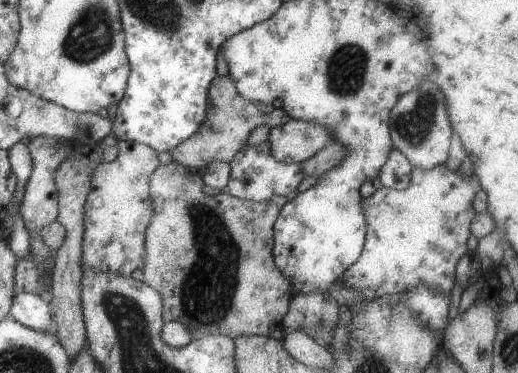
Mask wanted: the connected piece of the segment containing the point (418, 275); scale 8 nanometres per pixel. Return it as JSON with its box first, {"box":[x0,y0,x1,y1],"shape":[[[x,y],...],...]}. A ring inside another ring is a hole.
{"box":[339,164,480,301],"shape":[[[442,164],[431,169],[412,167],[409,185],[404,190],[382,187],[370,197],[361,198],[366,220],[366,238],[359,258],[339,276],[341,283],[346,288],[357,291],[364,301],[373,301],[380,295],[403,293],[418,285],[428,285],[443,295],[450,295],[456,263],[466,253],[468,224],[471,224],[474,214],[470,200],[478,190],[480,183],[476,176],[460,178],[458,170],[453,171]]]}

